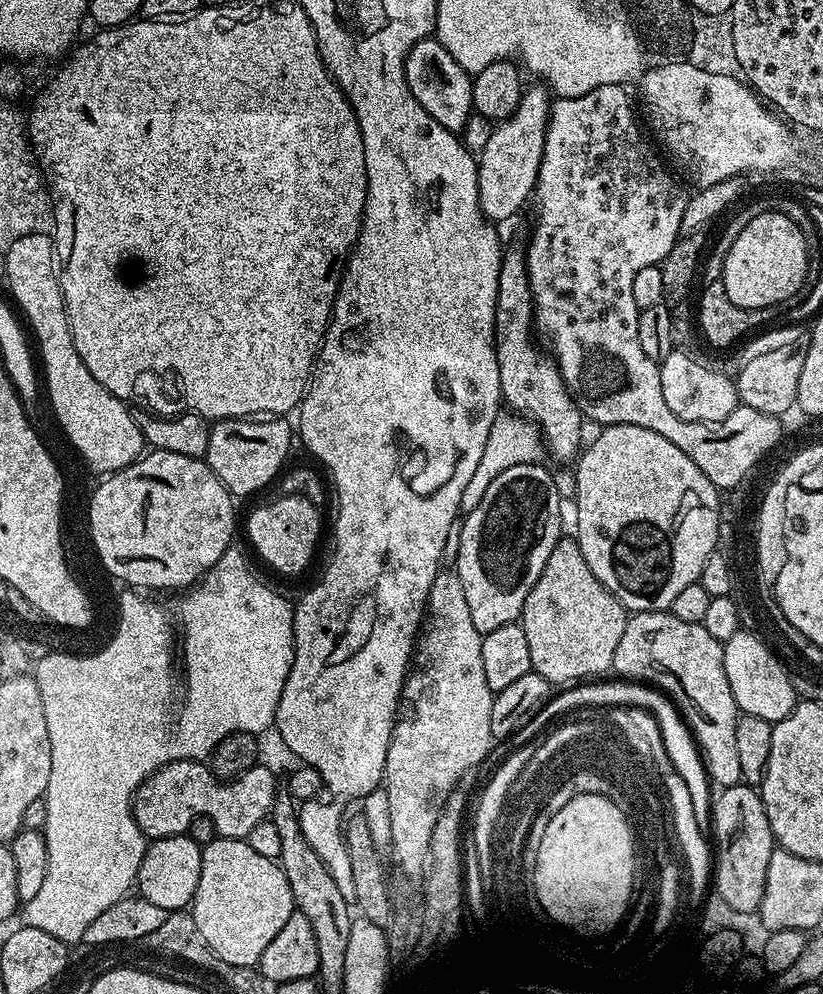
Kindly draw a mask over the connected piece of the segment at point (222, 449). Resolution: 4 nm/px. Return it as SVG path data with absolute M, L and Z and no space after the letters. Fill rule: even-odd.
M237 418L218 420L209 427L206 462L233 497L248 496L260 492L275 481L285 467L284 459L292 448L294 428L284 418Z

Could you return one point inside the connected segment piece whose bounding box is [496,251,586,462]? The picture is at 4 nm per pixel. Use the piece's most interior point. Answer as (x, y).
(530, 382)

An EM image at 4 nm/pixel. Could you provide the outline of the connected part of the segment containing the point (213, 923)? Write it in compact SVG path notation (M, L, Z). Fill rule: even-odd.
M220 836L200 849L202 868L198 874L198 884L192 895L190 913L198 934L206 946L219 956L223 962L232 963L236 967L253 967L259 965L262 950L282 930L286 918L290 918L294 911L290 882L286 882L286 874L276 860L262 858L254 846L250 846L247 839Z

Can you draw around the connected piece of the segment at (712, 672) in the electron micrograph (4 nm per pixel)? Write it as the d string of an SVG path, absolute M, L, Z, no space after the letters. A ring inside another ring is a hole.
M671 611L638 612L629 615L626 630L622 630L622 638L618 638L612 672L624 678L640 678L644 664L665 668L680 683L683 695L712 716L712 728L700 728L700 737L696 739L711 783L720 788L741 783L742 761L738 759L734 730L742 713L736 705L734 690L730 690L730 678L726 678L723 643L714 639L703 624L682 622L682 618L674 618Z

